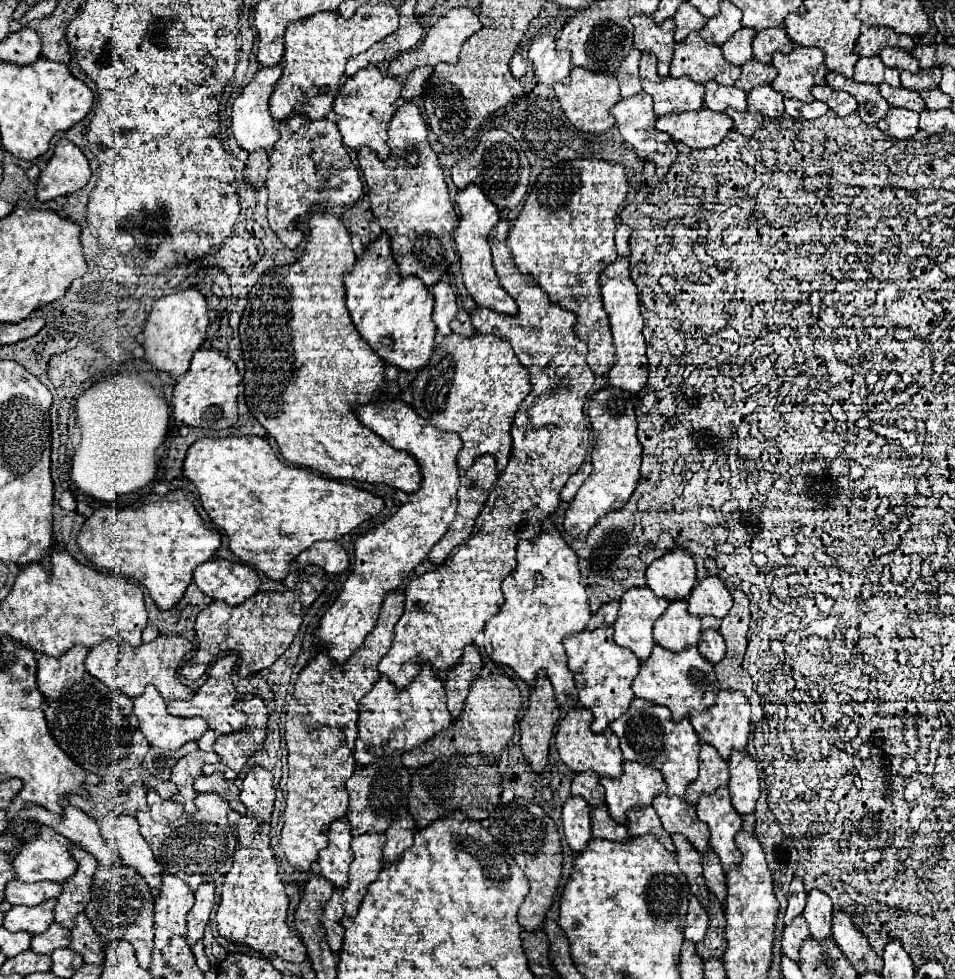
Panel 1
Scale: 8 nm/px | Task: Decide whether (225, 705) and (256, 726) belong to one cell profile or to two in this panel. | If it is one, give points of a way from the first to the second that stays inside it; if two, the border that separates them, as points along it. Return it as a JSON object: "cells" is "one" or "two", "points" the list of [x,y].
{"cells":"two","points":[[218,735],[236,733],[242,731],[247,726],[248,715],[238,710],[236,706],[239,698]]}

